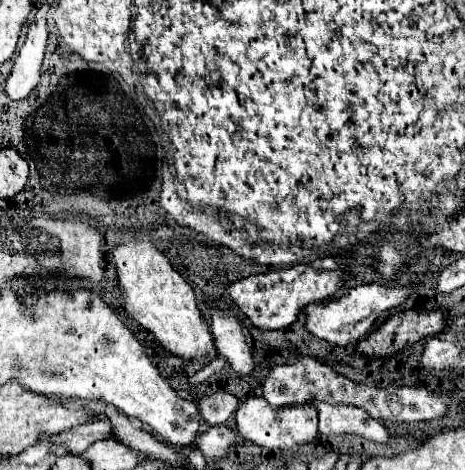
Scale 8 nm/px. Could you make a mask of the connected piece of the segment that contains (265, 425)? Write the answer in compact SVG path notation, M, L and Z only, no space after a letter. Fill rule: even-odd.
M248 397L238 409L236 409L236 423L238 433L268 449L268 451L286 451L294 449L306 443L316 443L318 439L318 409L312 405L288 405L288 407L272 407L262 397Z

